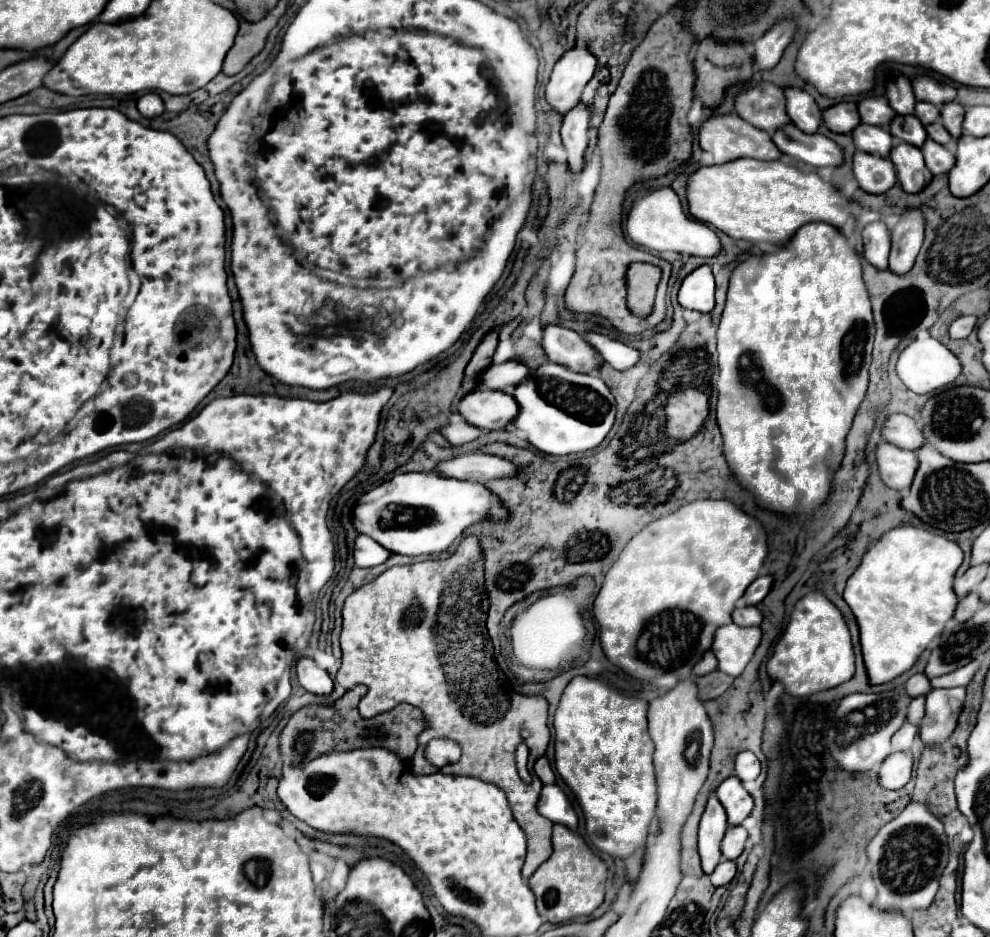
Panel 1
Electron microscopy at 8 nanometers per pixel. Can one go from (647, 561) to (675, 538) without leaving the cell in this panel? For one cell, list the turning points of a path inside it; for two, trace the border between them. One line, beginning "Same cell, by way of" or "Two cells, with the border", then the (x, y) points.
Same cell, by way of (663, 552)

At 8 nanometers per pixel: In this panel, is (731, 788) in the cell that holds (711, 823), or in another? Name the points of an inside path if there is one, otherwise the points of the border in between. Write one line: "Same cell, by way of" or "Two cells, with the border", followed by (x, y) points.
Two cells, with the border (715, 792), (715, 794), (718, 796), (718, 799), (720, 800), (720, 803), (722, 803), (724, 809), (726, 810), (727, 822), (729, 823), (729, 826)

